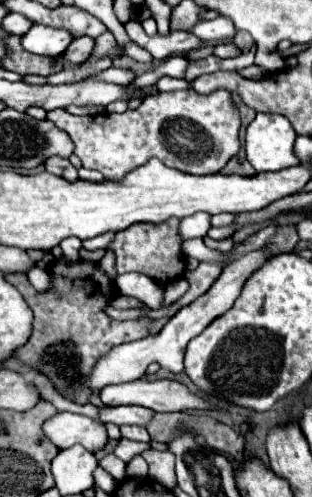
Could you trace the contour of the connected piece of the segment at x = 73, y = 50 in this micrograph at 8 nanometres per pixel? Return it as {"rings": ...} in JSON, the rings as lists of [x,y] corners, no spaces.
{"rings":[[[88,36],[74,38],[70,42],[70,46],[64,50],[64,54],[60,54],[60,58],[66,60],[66,62],[70,62],[70,64],[82,64],[90,56],[92,46],[94,46],[94,40],[88,38]]]}

